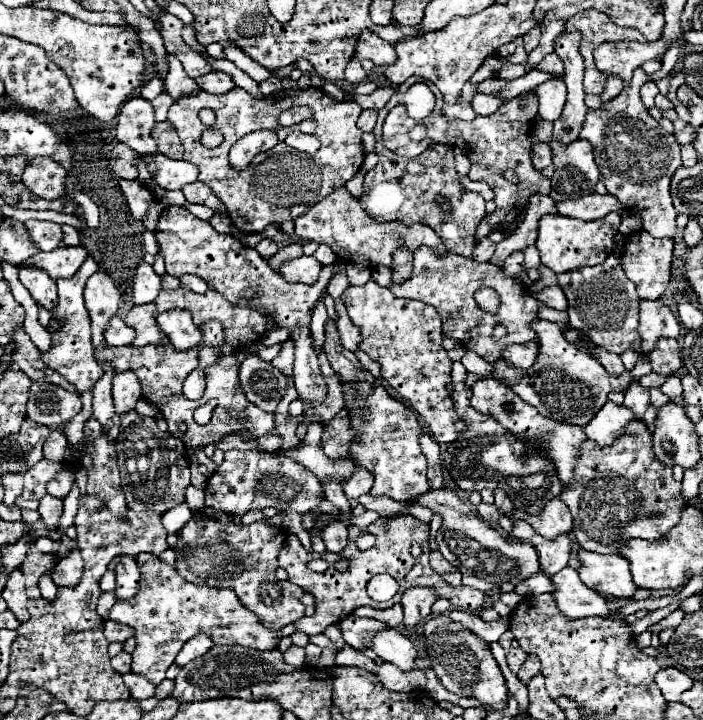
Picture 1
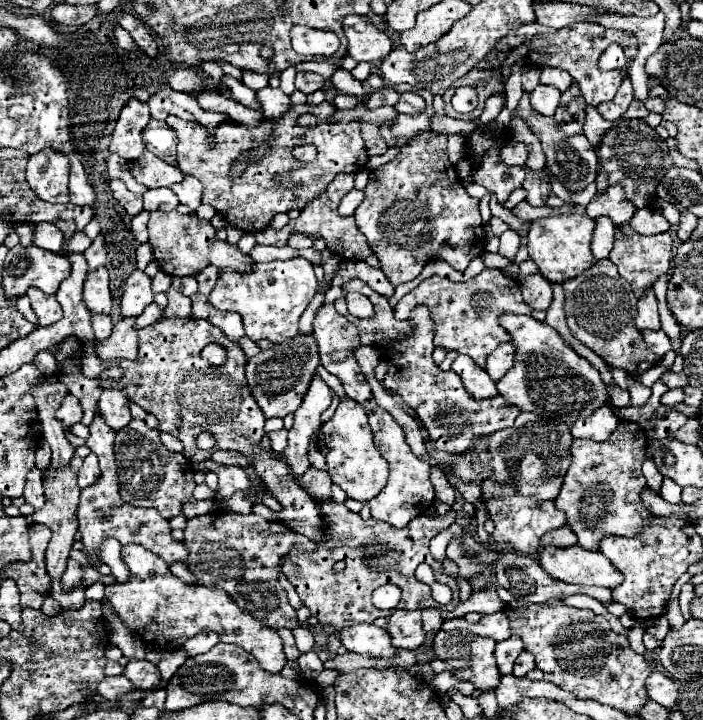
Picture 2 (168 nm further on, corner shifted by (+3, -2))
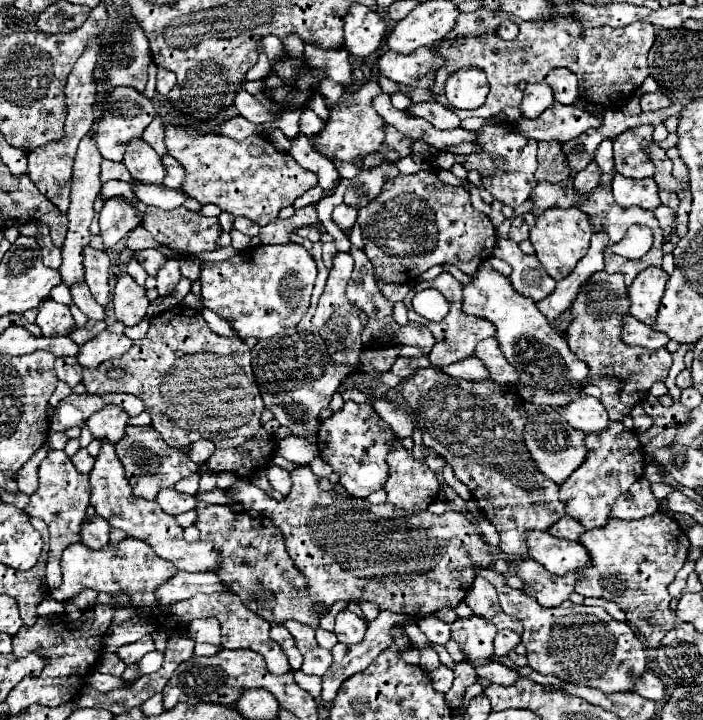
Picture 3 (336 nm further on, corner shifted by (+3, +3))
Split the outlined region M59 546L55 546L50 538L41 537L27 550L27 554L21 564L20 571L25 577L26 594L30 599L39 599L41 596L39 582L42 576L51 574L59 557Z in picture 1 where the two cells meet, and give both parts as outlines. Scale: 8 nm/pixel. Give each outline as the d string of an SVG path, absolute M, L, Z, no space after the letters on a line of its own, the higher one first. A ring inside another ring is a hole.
M41 537L36 540L32 544L34 548L38 551L42 551L42 553L53 553L55 552L57 555L59 554L59 546L55 546L55 542L53 542L50 538Z
M33 546L27 550L27 554L21 564L20 571L25 577L26 594L30 599L39 599L41 596L39 582L42 576L51 574L59 557L55 552L42 553Z

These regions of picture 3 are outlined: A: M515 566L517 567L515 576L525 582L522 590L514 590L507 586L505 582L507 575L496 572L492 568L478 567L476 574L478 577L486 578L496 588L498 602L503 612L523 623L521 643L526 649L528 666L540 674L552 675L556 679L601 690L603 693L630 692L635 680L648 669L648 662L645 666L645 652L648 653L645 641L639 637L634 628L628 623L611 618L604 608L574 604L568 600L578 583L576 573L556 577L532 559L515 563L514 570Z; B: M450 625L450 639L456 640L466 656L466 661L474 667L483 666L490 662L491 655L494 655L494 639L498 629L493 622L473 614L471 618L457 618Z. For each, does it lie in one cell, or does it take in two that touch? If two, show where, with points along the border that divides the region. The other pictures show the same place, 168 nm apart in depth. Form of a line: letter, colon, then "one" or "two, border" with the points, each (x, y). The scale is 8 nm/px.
A: two, border (521, 590), (531, 595), (540, 605), (545, 607), (554, 607), (567, 598)
B: one

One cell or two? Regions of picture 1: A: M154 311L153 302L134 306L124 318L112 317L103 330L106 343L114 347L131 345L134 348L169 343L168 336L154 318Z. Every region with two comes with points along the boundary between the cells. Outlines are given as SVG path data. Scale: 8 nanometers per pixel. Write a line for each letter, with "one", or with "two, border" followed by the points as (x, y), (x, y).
A: two, border (123, 318), (134, 332), (131, 344)

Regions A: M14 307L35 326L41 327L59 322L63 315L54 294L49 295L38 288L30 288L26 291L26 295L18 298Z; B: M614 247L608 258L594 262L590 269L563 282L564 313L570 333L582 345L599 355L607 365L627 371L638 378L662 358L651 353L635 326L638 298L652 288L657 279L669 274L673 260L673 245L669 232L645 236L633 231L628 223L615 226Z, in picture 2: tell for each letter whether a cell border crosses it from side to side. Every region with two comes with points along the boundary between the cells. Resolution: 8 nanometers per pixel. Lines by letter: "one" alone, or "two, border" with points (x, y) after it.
A: two, border (26, 293), (30, 307), (38, 319), (39, 325)
B: two, border (607, 258), (615, 265), (618, 274), (637, 298)

